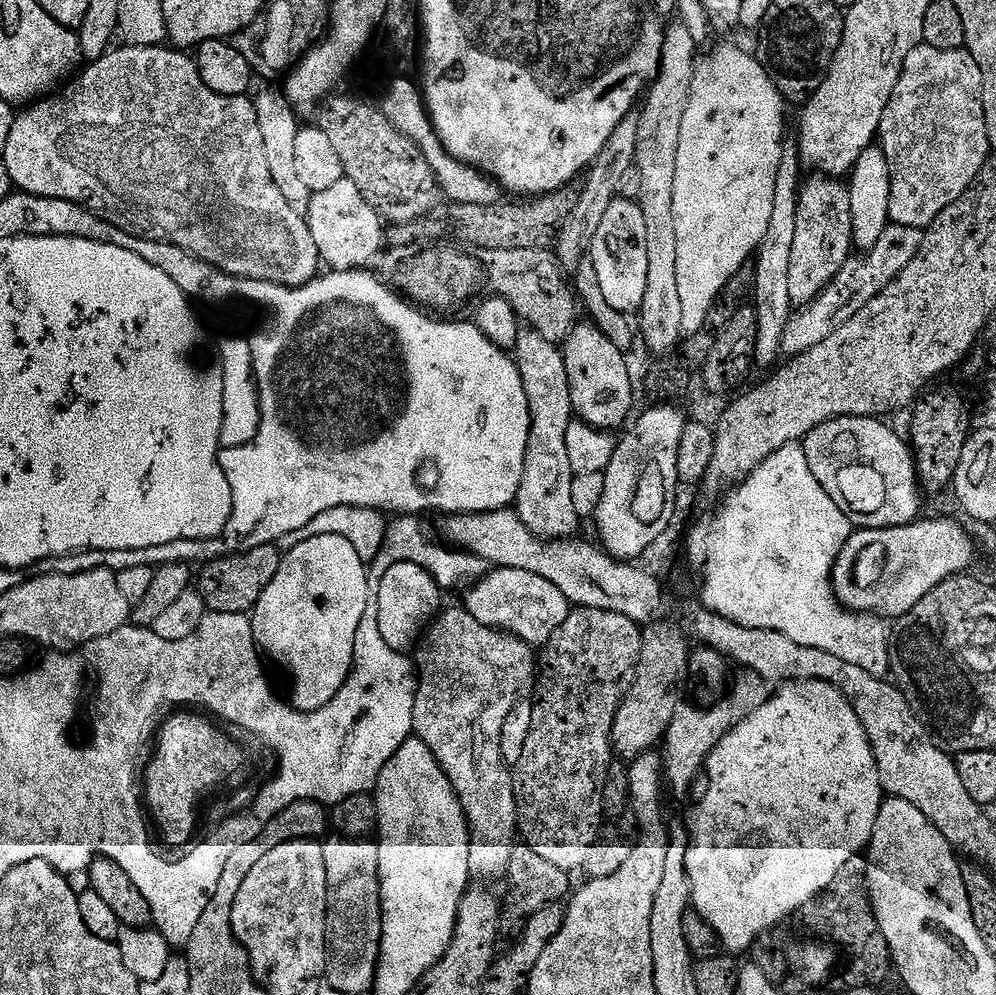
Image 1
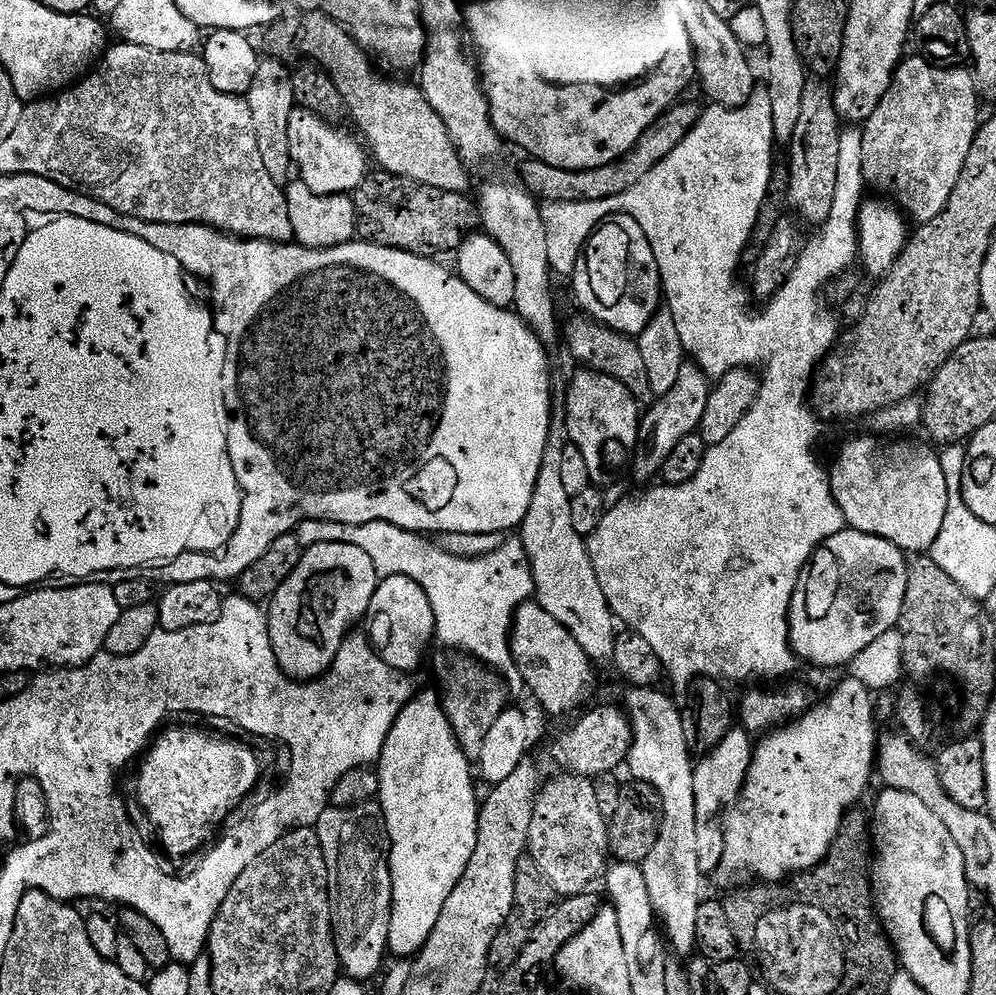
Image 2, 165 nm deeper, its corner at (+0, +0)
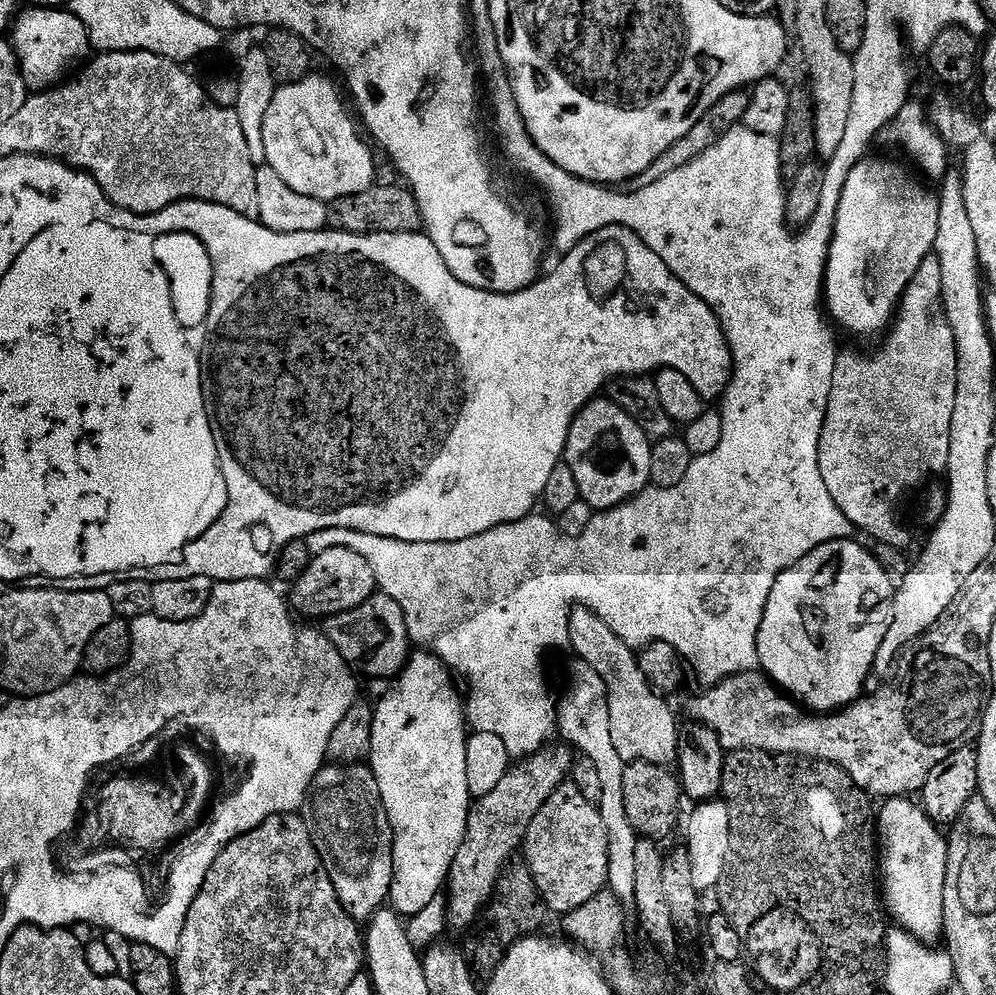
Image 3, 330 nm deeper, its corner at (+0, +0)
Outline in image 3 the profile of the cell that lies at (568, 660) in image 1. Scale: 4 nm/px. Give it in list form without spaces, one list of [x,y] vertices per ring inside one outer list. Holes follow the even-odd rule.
[[[565,782],[538,810],[534,822],[530,822],[522,856],[549,913],[578,910],[578,906],[586,906],[590,898],[608,888],[608,839],[602,814],[570,782]]]

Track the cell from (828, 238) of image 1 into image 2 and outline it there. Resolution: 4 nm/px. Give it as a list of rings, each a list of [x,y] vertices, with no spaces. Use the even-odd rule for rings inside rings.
[[[809,78],[806,82],[806,94],[802,100],[802,119],[798,121],[798,130],[790,145],[792,161],[786,164],[788,169],[787,203],[797,212],[805,225],[828,223],[831,207],[834,206],[835,187],[838,184],[838,150],[842,135],[842,117],[836,109],[836,93],[833,85],[824,78]]]

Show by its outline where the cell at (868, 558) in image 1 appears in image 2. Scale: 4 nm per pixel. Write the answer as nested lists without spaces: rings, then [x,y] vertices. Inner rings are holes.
[[[845,527],[843,532],[826,538],[812,554],[806,575],[798,582],[788,611],[788,643],[801,661],[809,660],[820,668],[848,666],[856,655],[862,654],[876,638],[895,629],[906,598],[910,560],[898,546],[874,534],[856,532]]]

